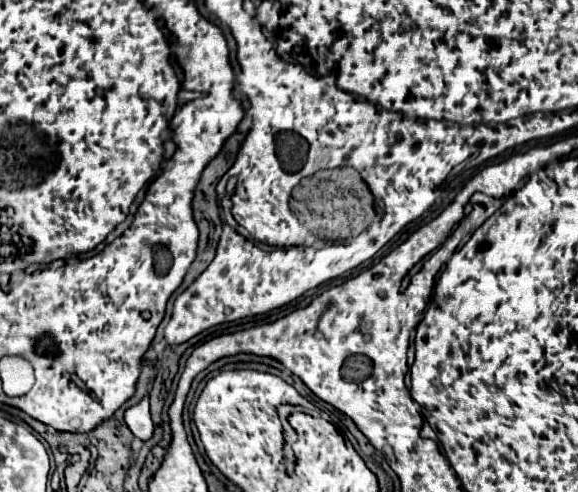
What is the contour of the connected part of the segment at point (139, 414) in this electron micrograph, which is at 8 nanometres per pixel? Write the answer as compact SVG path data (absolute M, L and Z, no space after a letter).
M148 395L142 397L140 403L136 403L134 407L126 409L124 413L124 419L126 419L126 425L130 427L130 431L146 441L152 437L152 431L154 431L154 425L152 425L152 419L150 419L150 411L148 411Z

